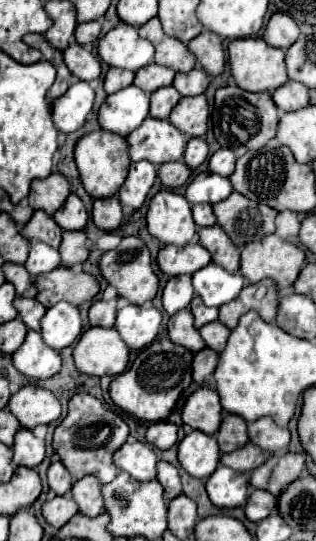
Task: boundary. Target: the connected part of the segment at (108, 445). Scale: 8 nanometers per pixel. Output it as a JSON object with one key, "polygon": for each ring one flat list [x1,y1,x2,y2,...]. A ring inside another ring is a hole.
{"polygon":[[77,393,71,397,67,417,57,425,51,445,73,479,95,475,101,481,101,485,105,485,105,483,111,483,117,475,113,453,127,441,127,435,129,435,129,427,119,415,109,411,93,395]]}

